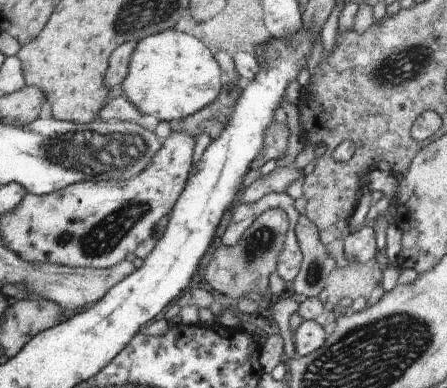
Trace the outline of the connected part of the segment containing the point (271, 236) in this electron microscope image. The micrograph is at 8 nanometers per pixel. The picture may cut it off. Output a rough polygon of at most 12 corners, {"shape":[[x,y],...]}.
{"shape":[[262,212],[204,275],[221,295],[270,303],[287,217]]}

